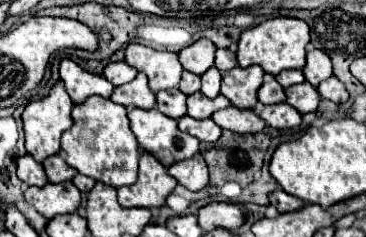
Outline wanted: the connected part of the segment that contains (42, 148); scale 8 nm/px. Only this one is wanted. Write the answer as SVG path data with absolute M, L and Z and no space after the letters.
M57 80L49 94L41 100L31 100L23 110L23 130L25 130L25 148L27 152L37 160L43 162L47 156L57 154L61 150L59 140L61 134L73 124L71 122L71 108L73 102L69 102L69 94L65 92L63 80Z

